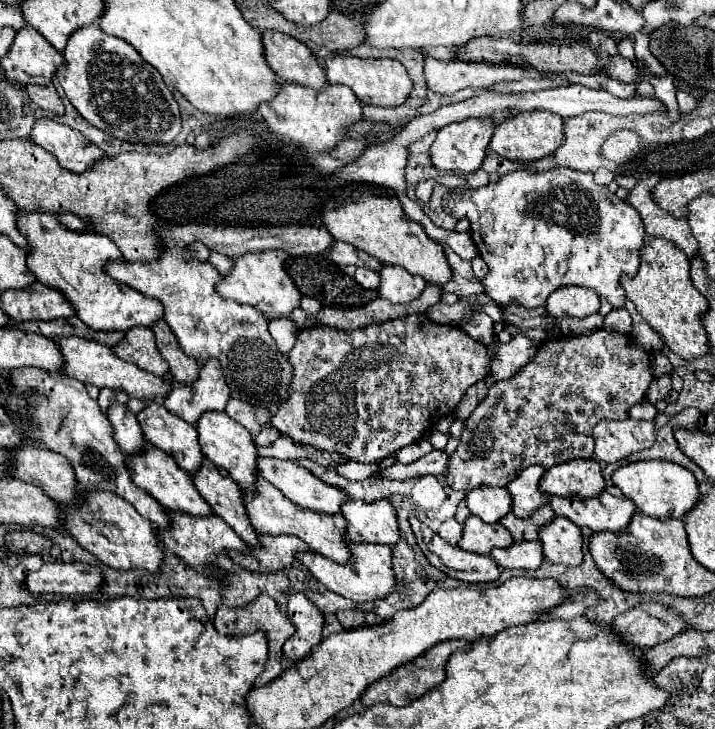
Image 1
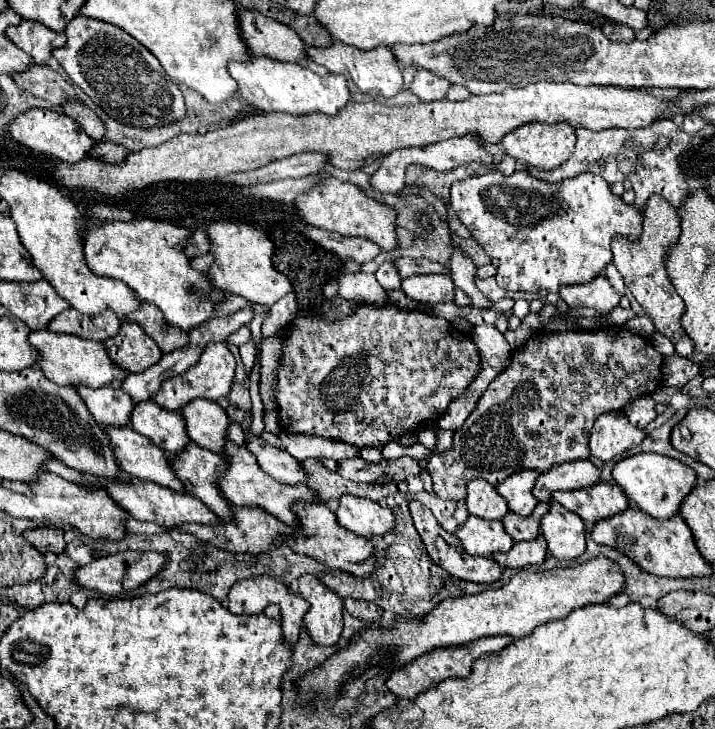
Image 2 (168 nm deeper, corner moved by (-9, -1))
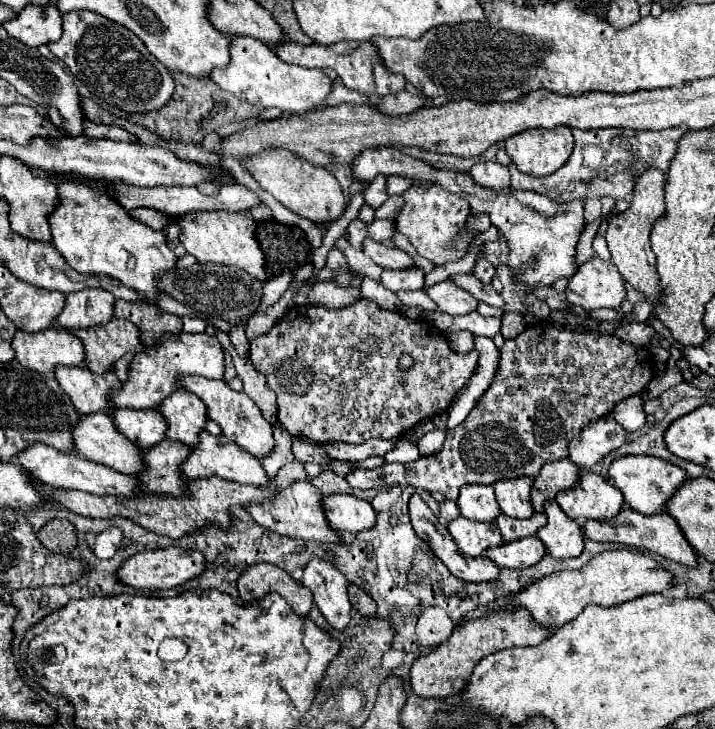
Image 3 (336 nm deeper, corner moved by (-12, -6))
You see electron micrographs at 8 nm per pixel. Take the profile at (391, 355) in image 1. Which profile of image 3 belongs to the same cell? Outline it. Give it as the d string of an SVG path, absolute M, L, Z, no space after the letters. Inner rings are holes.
M360 299L344 309L328 309L328 307L292 307L284 319L274 325L266 335L250 339L250 361L252 365L264 373L268 387L276 393L276 405L278 405L278 421L282 423L282 427L294 435L294 437L308 437L316 443L334 443L334 441L344 441L344 443L364 443L370 437L376 439L396 439L402 437L404 433L412 431L418 423L422 423L424 419L430 419L438 413L444 413L450 403L454 401L456 393L468 383L468 379L472 377L472 373L476 371L478 365L478 353L470 351L470 353L456 353L448 347L446 337L430 323L430 321L410 321L406 319L402 313L396 311L386 311L380 309L376 303L368 301L368 299ZM402 353L410 353L414 357L414 367L410 371L400 371L398 369L398 359Z

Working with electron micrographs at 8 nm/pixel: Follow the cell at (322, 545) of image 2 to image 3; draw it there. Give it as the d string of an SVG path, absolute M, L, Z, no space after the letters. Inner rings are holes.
M296 481L290 487L276 491L276 495L270 501L250 503L250 505L244 505L244 509L250 513L250 517L256 523L264 525L266 529L272 529L274 533L284 533L288 537L300 537L300 539L318 541L318 543L340 541L340 535L332 531L330 525L326 523L320 501L322 501L322 495L310 481Z

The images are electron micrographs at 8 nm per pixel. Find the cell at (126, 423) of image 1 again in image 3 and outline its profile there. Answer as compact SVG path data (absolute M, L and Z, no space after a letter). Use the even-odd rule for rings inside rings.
M58 365L56 381L60 383L62 391L70 397L78 413L96 413L104 411L112 415L112 407L108 405L108 389L120 385L114 369L108 369L104 375L96 375L86 367L64 367Z

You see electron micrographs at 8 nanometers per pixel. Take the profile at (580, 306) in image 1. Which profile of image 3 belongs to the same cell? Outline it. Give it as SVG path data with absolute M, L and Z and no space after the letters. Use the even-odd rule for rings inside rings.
M598 257L588 259L576 269L566 287L566 301L580 305L586 311L612 307L620 309L626 299L626 289L622 275L612 261L602 261Z

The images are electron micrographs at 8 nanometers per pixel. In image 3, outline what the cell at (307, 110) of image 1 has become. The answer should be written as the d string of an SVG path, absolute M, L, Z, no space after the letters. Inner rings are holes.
M240 35L230 37L230 63L224 69L212 69L210 79L242 101L258 107L278 107L286 113L306 113L320 107L332 89L332 81L322 69L304 69L300 65L284 63L262 41Z

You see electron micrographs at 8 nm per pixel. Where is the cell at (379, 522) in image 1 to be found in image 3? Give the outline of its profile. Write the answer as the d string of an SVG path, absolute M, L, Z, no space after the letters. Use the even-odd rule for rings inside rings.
M326 495L322 497L322 505L326 521L334 531L360 533L370 529L376 521L376 511L372 505L354 495Z

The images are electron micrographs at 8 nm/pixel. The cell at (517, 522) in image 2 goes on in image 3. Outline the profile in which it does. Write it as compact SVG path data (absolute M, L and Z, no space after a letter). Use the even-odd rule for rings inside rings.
M500 513L496 517L496 525L498 525L504 541L516 541L516 539L536 535L536 531L546 525L546 517L544 517L544 513L534 513L530 519L520 521L520 519L512 519L512 517L506 517L504 513Z

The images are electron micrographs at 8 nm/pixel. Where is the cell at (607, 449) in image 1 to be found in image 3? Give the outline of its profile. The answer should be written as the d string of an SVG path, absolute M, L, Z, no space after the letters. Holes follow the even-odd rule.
M612 415L600 417L586 425L576 439L568 445L568 459L576 463L580 469L590 469L604 455L612 453L620 445L626 443L628 433L616 423Z

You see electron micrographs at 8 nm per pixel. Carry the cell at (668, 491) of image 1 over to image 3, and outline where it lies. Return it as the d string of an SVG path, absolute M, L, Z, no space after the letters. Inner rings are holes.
M648 455L620 457L620 459L612 461L612 465L608 467L608 475L612 477L614 485L622 491L626 505L632 507L634 511L642 513L642 515L654 515L654 513L664 511L666 501L676 493L676 489L686 479L684 469L680 469L680 467L676 467L664 459L648 457Z

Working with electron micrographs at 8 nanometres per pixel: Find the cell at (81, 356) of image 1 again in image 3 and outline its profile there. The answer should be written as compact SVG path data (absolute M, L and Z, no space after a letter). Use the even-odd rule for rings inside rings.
M48 327L38 333L16 331L12 347L20 365L44 375L52 375L56 365L84 365L82 341L66 331L60 331L58 327Z

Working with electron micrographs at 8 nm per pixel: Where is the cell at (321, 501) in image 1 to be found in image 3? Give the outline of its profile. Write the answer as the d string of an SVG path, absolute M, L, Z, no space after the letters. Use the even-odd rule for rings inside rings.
M182 375L178 377L178 383L182 389L198 395L204 405L206 405L206 413L208 419L216 421L222 429L222 435L228 437L230 441L234 439L234 443L242 449L246 449L248 453L252 453L254 457L264 457L274 449L274 439L272 439L272 425L262 417L260 409L256 407L256 403L244 393L244 391L232 391L226 381L222 379L206 379L206 377L198 377L198 375Z

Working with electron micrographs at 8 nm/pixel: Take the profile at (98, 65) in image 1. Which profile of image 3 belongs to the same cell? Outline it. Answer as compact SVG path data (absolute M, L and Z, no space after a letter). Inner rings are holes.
M70 11L62 15L64 33L48 49L64 61L72 75L80 79L100 101L128 113L152 111L164 107L174 93L174 81L168 69L146 49L146 45L126 27L94 13Z

